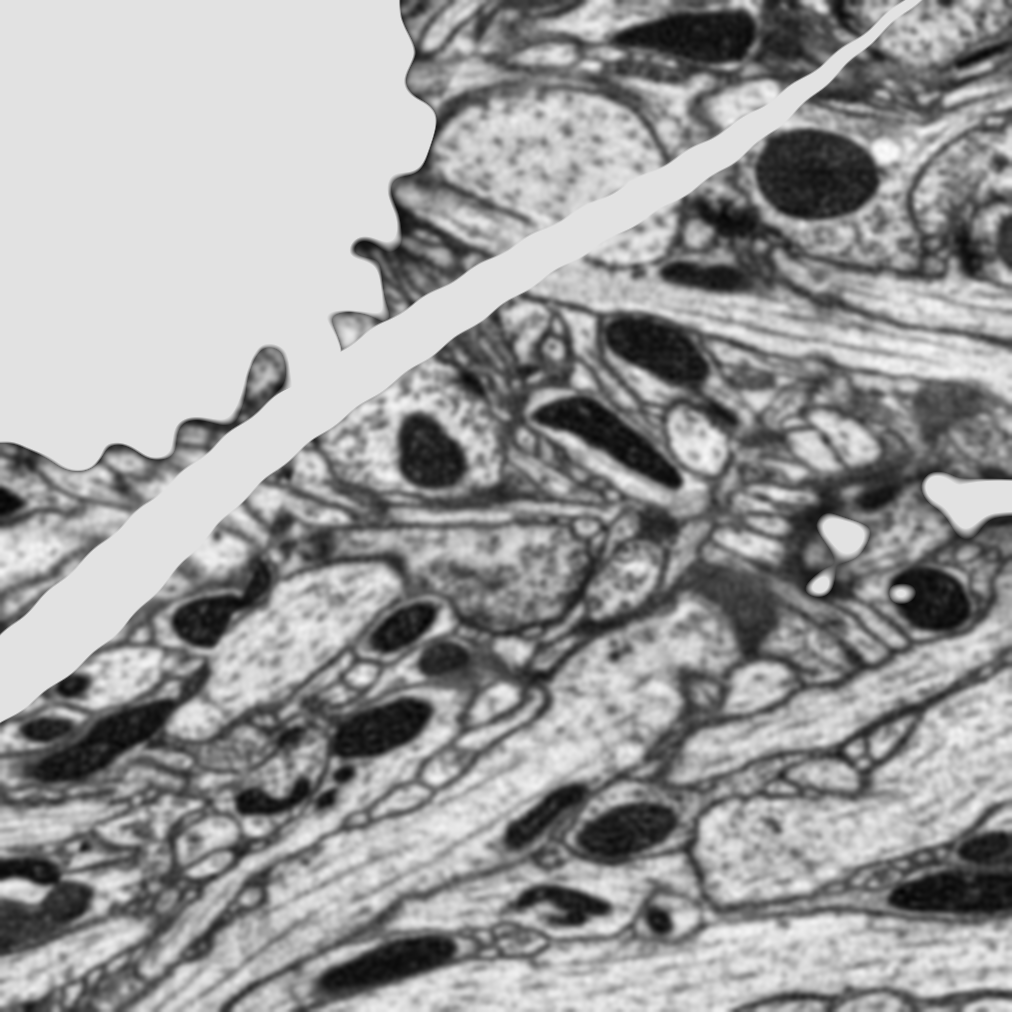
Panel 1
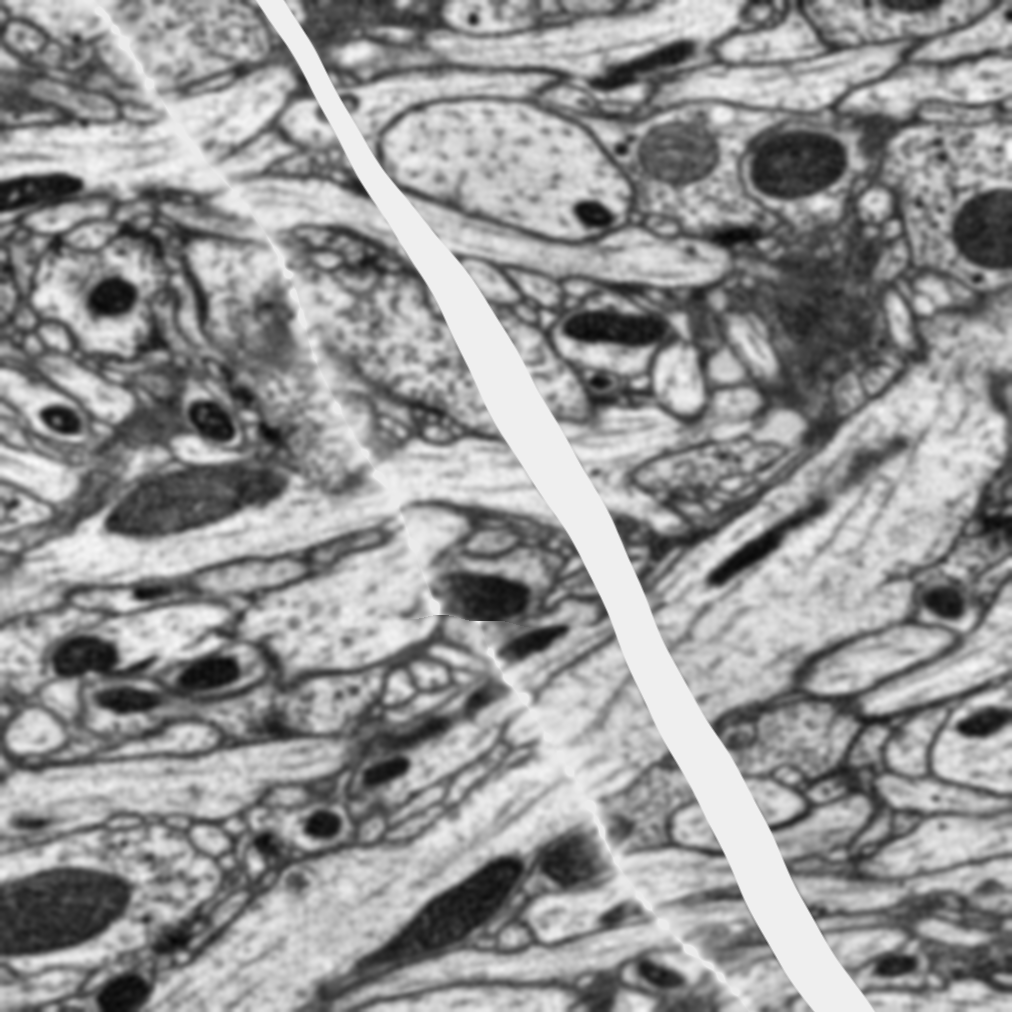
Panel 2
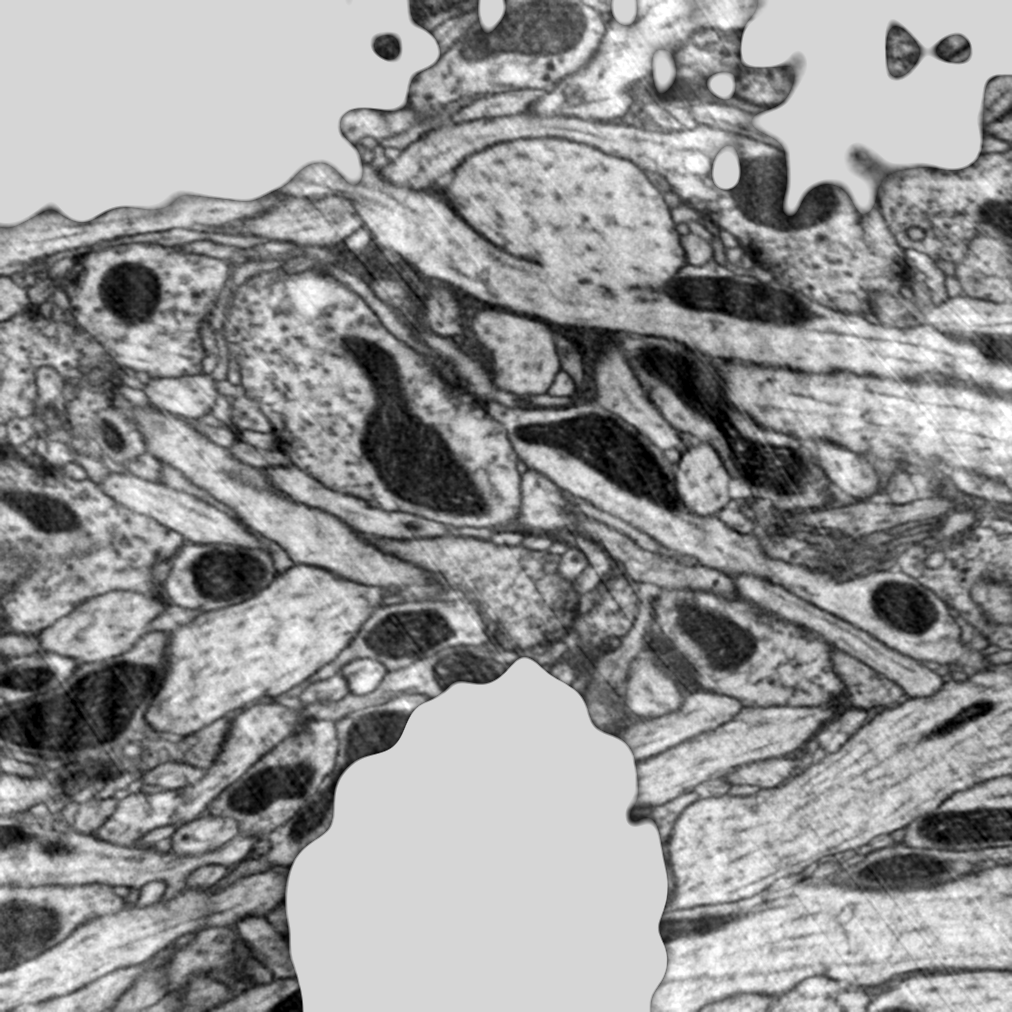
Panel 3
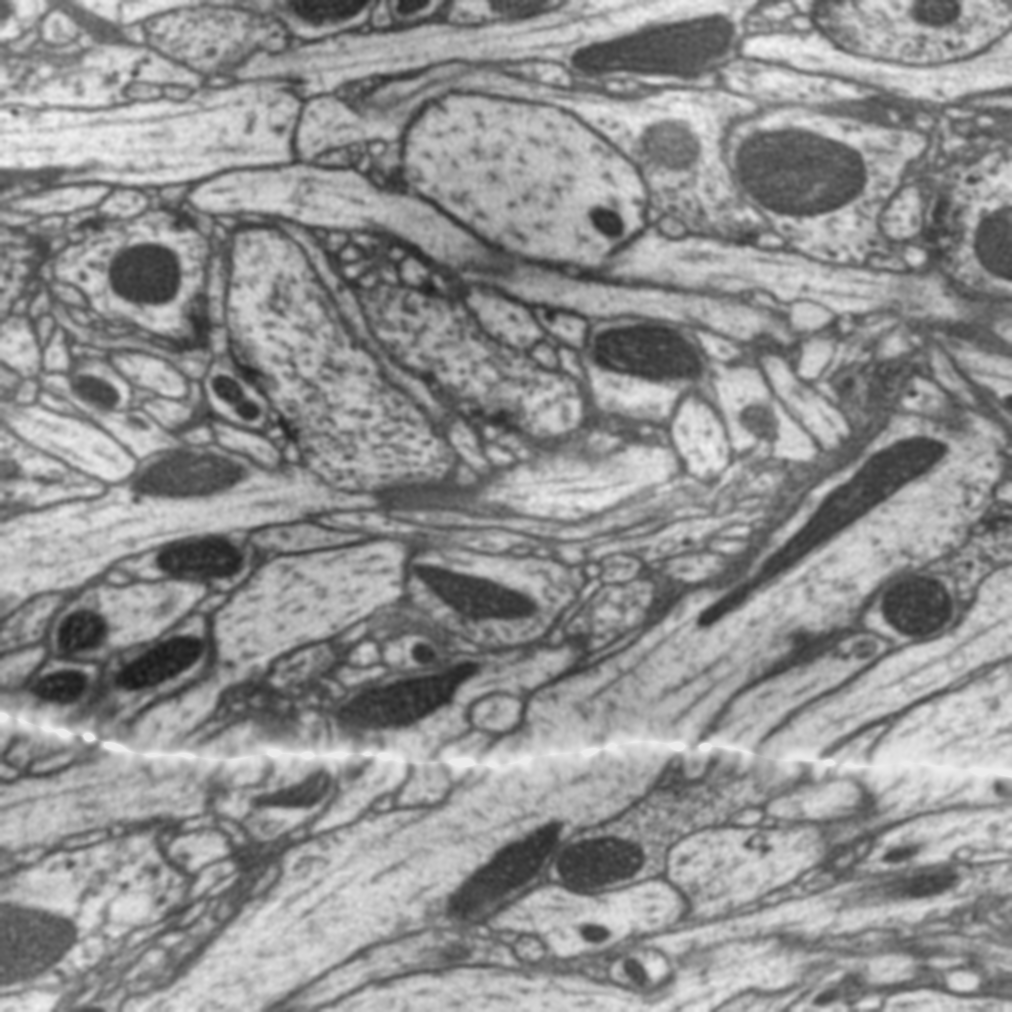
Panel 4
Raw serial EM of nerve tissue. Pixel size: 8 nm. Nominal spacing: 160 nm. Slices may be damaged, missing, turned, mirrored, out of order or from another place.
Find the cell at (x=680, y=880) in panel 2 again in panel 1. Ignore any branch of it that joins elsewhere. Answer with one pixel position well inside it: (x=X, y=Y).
(x=564, y=896)

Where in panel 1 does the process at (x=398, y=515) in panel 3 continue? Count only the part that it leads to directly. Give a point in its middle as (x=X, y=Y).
(x=306, y=470)

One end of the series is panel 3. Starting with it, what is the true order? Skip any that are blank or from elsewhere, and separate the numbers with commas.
3, 1, 4, 2

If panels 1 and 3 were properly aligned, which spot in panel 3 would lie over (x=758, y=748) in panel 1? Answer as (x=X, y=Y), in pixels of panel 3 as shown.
(x=730, y=758)

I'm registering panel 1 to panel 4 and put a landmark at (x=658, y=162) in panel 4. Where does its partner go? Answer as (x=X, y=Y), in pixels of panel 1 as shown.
(x=675, y=140)

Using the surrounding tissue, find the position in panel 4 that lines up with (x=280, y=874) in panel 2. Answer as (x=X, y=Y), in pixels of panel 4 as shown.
(x=288, y=854)

